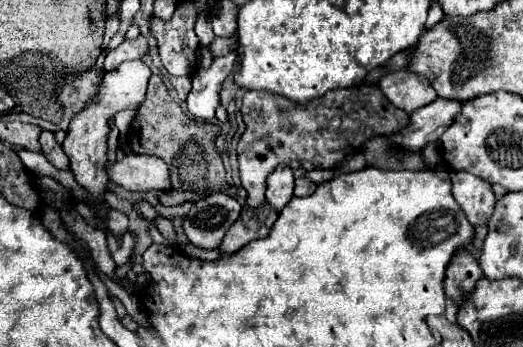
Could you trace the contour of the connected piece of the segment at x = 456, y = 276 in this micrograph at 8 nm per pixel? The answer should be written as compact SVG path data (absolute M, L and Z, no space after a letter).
M460 248L448 264L446 278L444 278L444 290L460 306L464 292L474 290L480 278L482 278L482 270L478 266L478 260L466 248Z

